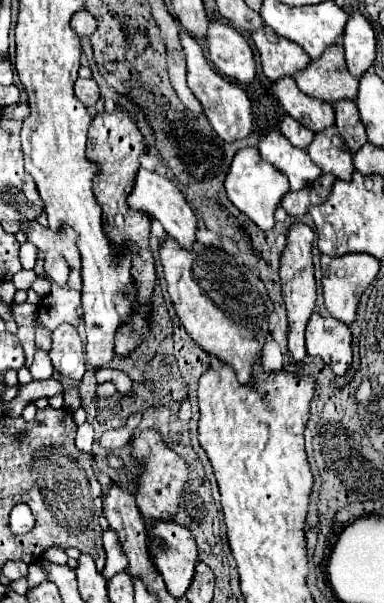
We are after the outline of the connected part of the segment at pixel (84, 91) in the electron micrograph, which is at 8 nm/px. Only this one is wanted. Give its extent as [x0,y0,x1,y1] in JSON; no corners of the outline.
[74,79,100,107]

